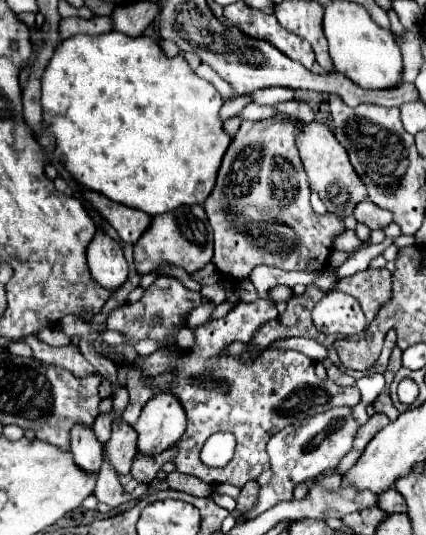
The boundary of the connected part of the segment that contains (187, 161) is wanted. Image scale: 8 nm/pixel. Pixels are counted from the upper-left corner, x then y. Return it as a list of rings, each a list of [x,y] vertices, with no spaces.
[[[108,32],[108,34],[98,34],[98,36],[84,36],[76,34],[74,38],[60,42],[52,62],[46,66],[46,74],[42,74],[42,110],[44,110],[44,122],[56,136],[56,154],[62,158],[62,166],[74,176],[78,184],[82,184],[88,190],[94,190],[98,194],[108,196],[114,202],[120,202],[128,208],[142,210],[150,216],[158,216],[164,212],[170,212],[178,206],[192,206],[192,204],[204,204],[204,200],[210,196],[214,184],[216,184],[216,174],[220,168],[220,162],[232,142],[232,138],[226,134],[222,128],[222,118],[220,118],[220,108],[224,100],[220,92],[208,82],[202,80],[194,74],[194,70],[188,66],[182,54],[176,58],[166,58],[160,46],[146,36],[140,38],[130,38],[122,32]]]

